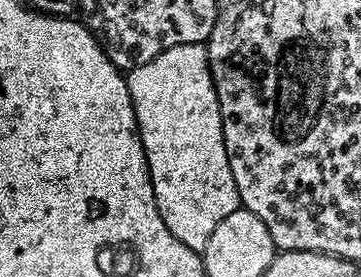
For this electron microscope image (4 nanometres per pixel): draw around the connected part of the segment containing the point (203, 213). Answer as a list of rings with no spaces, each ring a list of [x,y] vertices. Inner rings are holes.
[[[203,44],[179,45],[162,51],[150,63],[142,63],[137,69],[131,70],[126,77],[130,99],[136,116],[136,130],[140,133],[142,147],[146,151],[146,163],[150,171],[150,179],[154,187],[154,199],[158,207],[158,215],[162,215],[162,223],[178,243],[186,243],[186,247],[193,249],[195,253],[203,254],[206,243],[210,243],[210,235],[214,235],[214,227],[226,219],[235,209],[241,208],[238,187],[234,183],[234,175],[230,171],[230,159],[226,159],[226,143],[222,139],[222,115],[218,107],[218,95],[214,91],[214,79],[208,70],[208,51]]]

